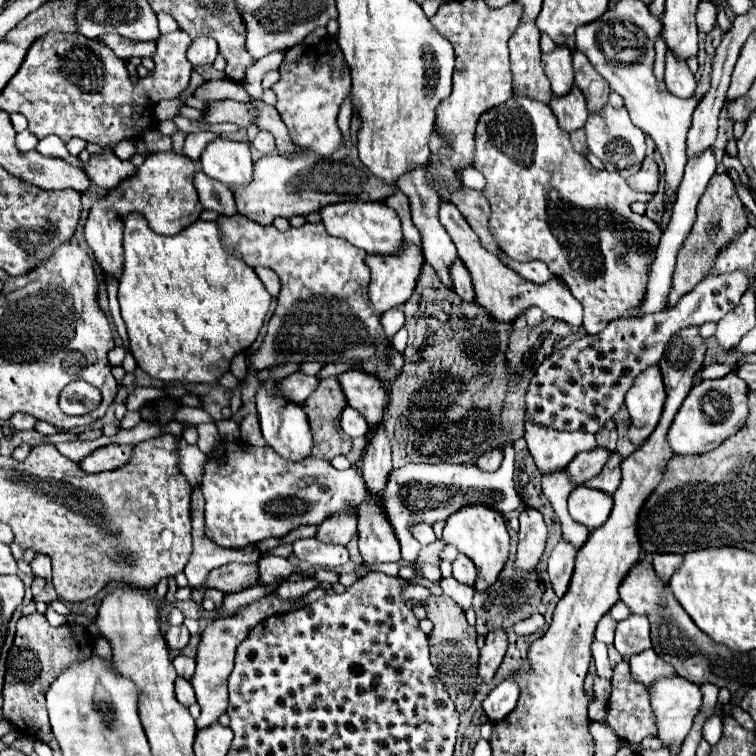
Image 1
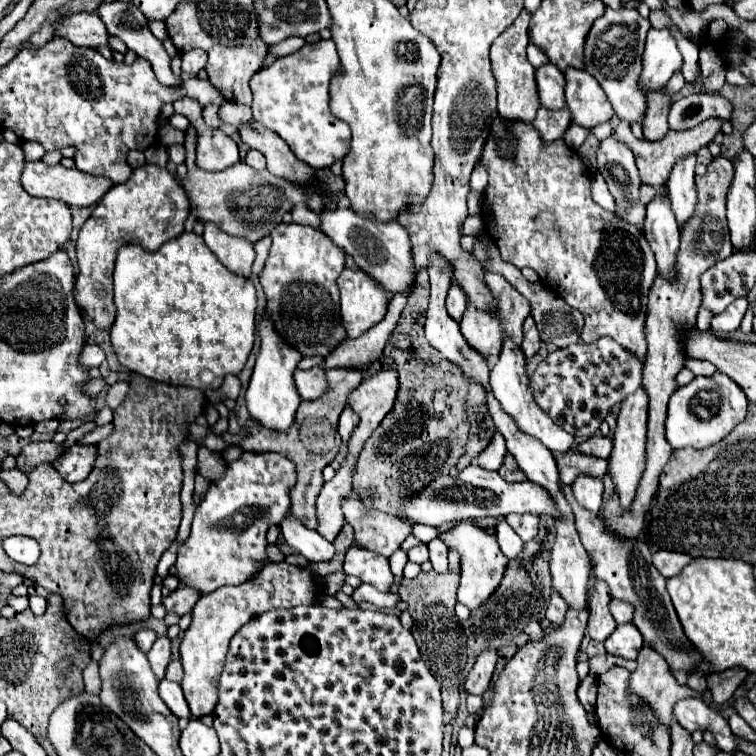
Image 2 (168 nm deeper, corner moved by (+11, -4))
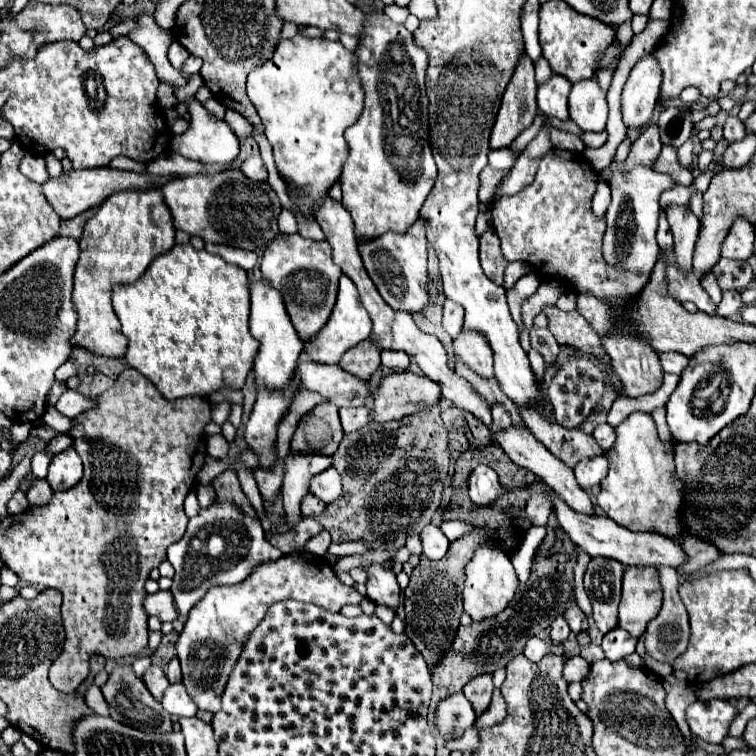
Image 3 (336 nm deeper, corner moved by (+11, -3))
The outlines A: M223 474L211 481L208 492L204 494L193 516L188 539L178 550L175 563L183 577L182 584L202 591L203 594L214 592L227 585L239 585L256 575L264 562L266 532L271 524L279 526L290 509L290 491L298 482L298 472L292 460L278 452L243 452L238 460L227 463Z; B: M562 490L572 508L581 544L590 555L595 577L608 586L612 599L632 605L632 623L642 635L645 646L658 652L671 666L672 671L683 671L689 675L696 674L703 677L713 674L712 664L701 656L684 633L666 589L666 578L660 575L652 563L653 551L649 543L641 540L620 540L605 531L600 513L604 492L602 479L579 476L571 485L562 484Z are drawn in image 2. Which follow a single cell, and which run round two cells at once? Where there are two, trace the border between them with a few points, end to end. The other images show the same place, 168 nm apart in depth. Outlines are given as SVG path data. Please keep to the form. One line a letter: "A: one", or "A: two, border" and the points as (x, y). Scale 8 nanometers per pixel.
A: one
B: two, border (571, 485), (571, 494), (581, 506), (590, 511), (599, 512)

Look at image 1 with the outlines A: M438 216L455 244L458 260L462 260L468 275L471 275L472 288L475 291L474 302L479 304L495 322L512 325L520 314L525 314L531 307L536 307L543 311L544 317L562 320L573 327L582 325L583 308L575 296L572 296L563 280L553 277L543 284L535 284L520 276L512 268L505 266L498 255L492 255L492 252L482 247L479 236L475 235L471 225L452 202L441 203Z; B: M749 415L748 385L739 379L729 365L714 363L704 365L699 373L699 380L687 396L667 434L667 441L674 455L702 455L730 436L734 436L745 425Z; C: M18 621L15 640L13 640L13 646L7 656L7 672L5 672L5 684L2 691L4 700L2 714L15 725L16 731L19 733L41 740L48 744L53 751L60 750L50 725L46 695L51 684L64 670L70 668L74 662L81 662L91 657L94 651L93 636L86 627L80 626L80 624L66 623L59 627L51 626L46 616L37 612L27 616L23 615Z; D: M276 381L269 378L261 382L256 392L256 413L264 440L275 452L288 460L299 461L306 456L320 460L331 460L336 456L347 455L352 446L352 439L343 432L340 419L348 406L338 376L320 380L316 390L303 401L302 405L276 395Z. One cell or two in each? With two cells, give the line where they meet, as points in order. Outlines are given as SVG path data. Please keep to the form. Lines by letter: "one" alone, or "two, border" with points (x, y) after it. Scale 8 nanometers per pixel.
A: one
B: two, border (732, 370), (718, 378), (699, 379)
C: one
D: two, border (302, 405), (312, 438), (311, 454)

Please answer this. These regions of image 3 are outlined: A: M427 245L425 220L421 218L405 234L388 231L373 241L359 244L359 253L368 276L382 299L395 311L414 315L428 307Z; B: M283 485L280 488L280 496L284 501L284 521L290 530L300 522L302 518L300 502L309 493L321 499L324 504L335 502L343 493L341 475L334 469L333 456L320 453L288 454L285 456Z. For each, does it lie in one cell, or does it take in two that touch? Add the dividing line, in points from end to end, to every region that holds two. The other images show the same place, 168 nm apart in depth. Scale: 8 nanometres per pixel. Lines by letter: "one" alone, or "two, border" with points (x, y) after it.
A: one
B: two, border (332, 466), (321, 470), (310, 480), (309, 491)

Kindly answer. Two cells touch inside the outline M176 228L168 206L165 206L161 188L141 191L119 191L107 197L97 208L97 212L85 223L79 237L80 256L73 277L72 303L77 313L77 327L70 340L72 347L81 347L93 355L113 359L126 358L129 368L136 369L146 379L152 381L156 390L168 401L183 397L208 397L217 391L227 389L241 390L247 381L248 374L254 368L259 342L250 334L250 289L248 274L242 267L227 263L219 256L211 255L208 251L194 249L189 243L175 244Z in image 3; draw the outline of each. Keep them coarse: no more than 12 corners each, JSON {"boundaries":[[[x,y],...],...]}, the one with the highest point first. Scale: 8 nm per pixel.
{"boundaries":[[[161,188],[119,191],[79,237],[70,340],[125,358],[113,286],[174,247]],[[189,243],[113,286],[125,358],[168,401],[241,390],[242,267]]]}

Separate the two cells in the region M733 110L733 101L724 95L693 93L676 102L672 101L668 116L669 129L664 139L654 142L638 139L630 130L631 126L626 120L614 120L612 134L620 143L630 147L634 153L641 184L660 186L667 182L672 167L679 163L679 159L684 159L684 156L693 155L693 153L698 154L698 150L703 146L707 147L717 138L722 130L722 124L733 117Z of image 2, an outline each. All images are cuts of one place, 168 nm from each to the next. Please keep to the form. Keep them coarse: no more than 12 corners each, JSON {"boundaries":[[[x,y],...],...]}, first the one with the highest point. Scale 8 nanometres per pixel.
{"boundaries":[[[693,93],[672,101],[669,130],[683,131],[708,117],[731,120],[733,101]],[[708,117],[664,139],[634,136],[614,120],[614,137],[634,153],[641,184],[660,186],[684,156],[717,138],[727,119]]]}

